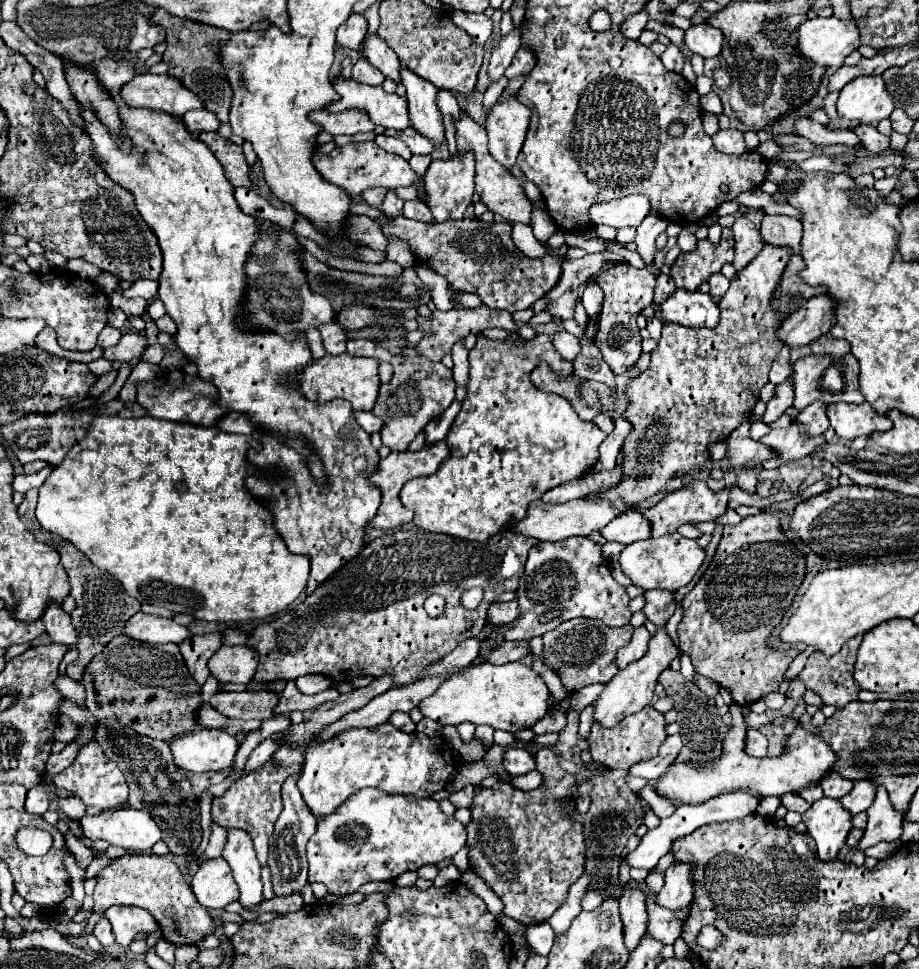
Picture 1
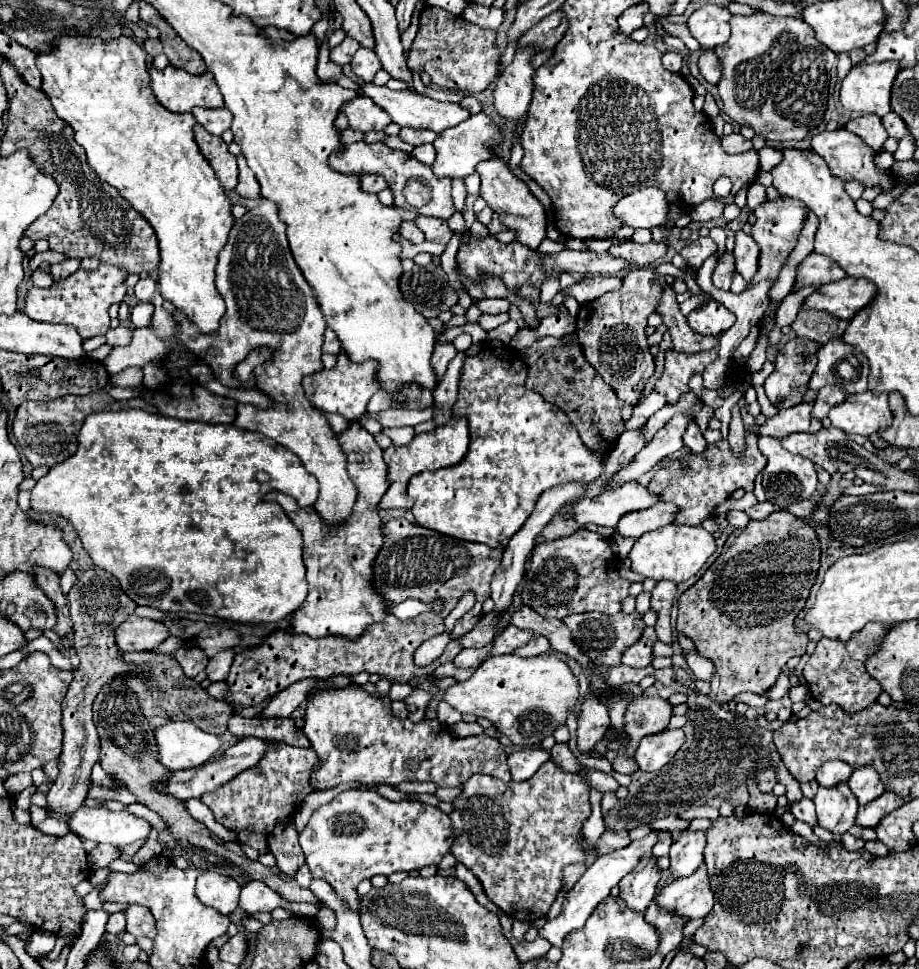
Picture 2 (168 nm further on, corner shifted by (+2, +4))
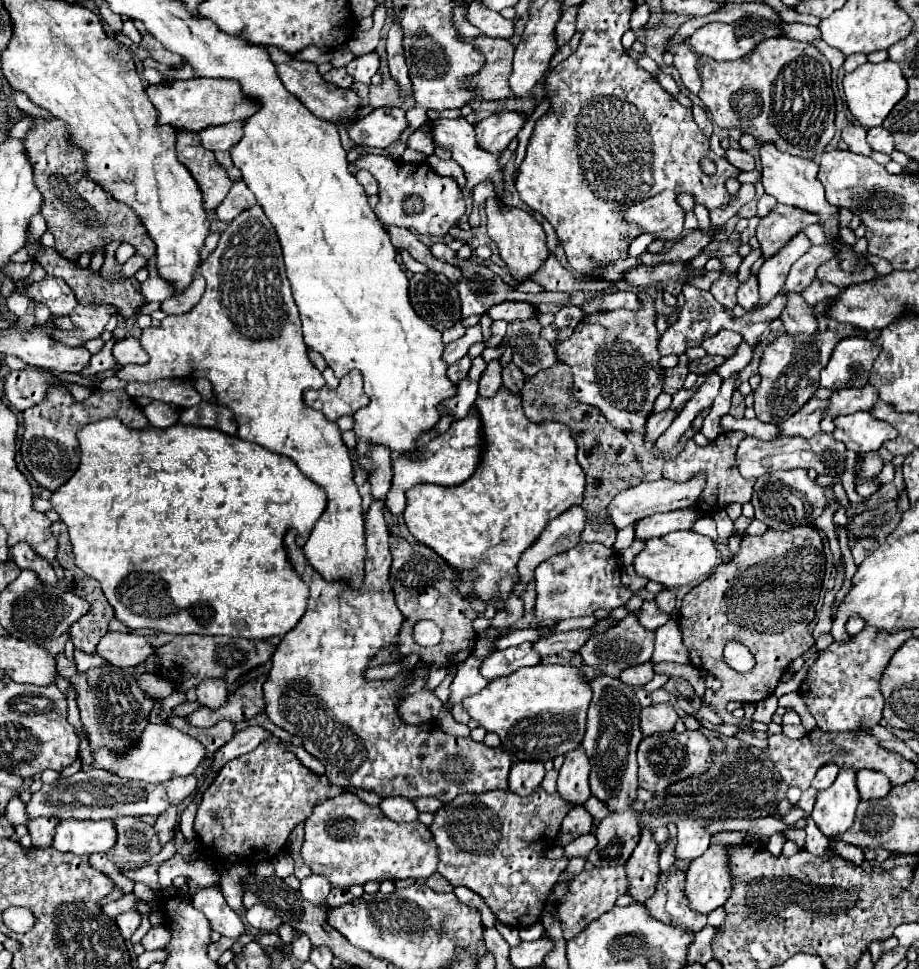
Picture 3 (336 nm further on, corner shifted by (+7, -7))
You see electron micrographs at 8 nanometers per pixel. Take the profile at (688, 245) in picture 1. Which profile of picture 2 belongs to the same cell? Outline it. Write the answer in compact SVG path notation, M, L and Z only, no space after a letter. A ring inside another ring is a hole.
M695 238L695 240L691 240L691 242L687 242L687 244L683 246L681 256L689 262L691 268L697 270L697 268L703 264L703 260L705 260L707 256L711 256L715 250L717 250L717 246L713 244L711 238Z

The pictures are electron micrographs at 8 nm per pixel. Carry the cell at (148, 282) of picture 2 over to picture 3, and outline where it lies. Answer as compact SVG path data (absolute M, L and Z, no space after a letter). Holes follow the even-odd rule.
M148 277L142 283L142 295L146 297L146 301L166 301L168 297L172 297L174 287L170 287L170 283L166 283L166 279L162 277Z

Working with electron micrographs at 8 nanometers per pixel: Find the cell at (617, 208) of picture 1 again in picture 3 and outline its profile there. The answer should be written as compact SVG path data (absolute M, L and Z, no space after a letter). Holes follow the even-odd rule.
M662 191L626 211L626 221L638 223L646 233L654 233L662 241L674 241L684 229L684 209L676 201L674 191Z

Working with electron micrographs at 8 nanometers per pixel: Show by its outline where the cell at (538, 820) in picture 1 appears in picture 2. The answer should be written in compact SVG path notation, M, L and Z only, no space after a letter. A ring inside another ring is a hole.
M549 760L547 764L543 764L543 768L539 768L539 772L535 772L531 780L525 782L503 784L499 778L475 774L463 784L461 794L453 800L453 808L455 810L451 814L451 820L455 828L455 842L451 846L451 854L481 880L487 898L511 918L527 922L545 918L561 890L563 868L569 864L585 864L585 852L579 842L579 832L583 828L583 822L591 816L589 786L583 784L577 774L565 772Z

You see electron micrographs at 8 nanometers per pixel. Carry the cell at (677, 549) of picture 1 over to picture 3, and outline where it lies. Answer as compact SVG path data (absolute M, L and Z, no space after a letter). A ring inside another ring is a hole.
M676 531L664 537L654 537L646 541L646 547L636 555L634 569L638 575L662 583L666 589L676 589L686 583L692 583L720 565L718 549L714 541L696 531Z

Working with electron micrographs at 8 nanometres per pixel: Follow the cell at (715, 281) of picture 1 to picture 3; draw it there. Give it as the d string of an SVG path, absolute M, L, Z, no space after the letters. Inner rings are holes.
M734 253L730 257L722 257L722 263L728 269L728 273L726 275L720 275L720 279L712 285L710 293L726 309L734 309L736 307L736 289L740 285L738 279L736 279L736 271L738 271L738 265L742 263L742 257L738 253ZM726 259L736 259L736 261L726 261Z

